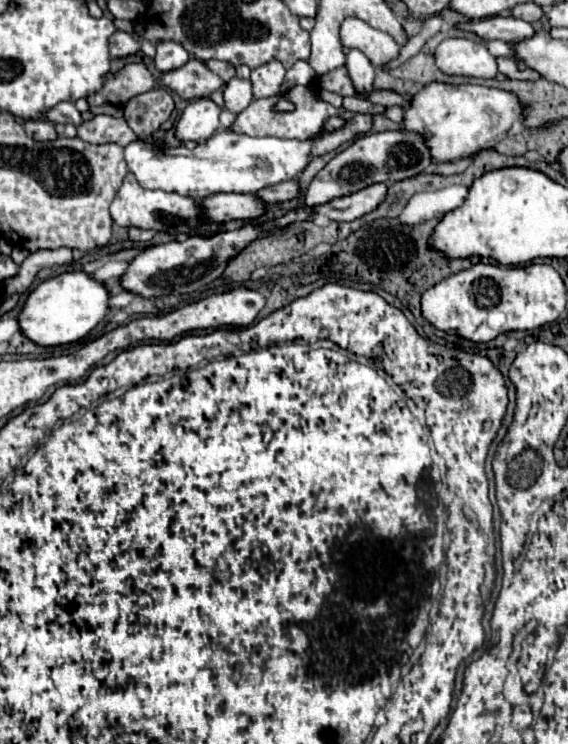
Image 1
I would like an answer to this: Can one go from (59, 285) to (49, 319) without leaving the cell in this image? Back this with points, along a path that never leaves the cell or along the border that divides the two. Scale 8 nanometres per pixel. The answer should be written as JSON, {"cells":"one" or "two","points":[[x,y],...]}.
{"cells":"one","points":[[54,302]]}

